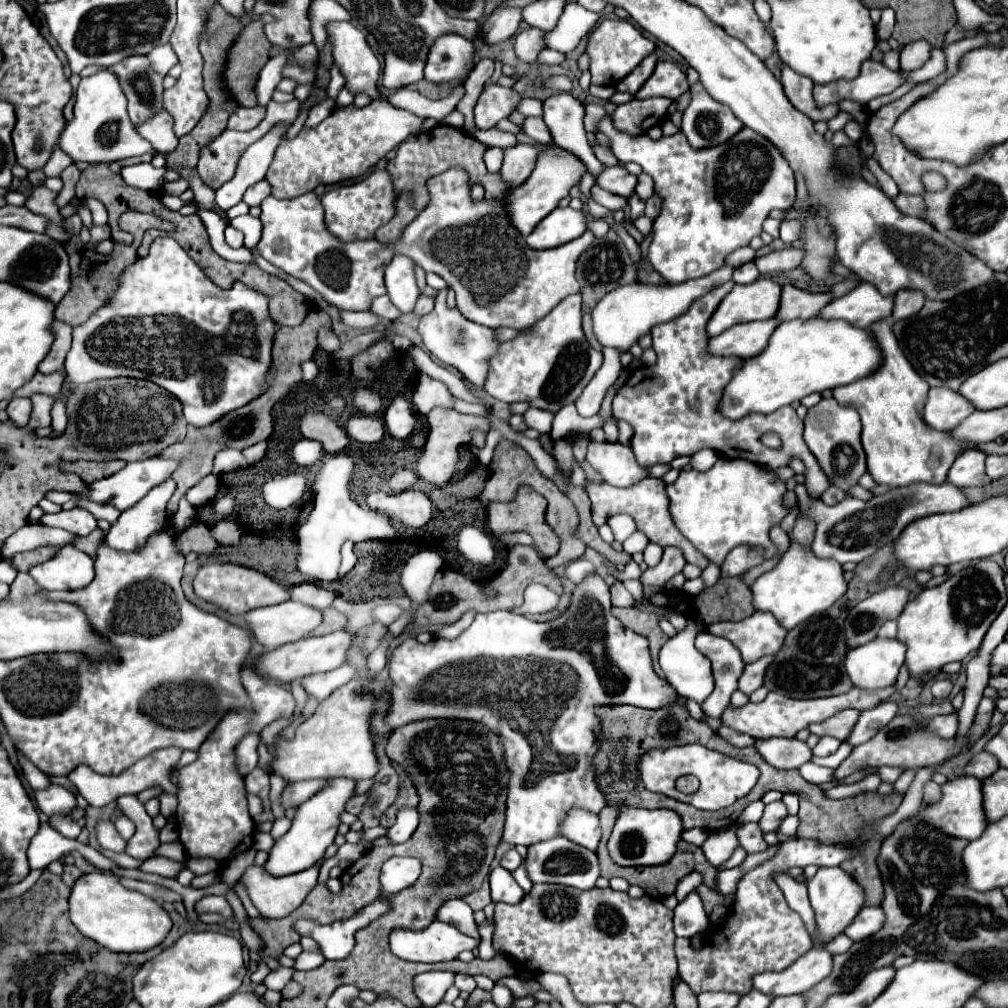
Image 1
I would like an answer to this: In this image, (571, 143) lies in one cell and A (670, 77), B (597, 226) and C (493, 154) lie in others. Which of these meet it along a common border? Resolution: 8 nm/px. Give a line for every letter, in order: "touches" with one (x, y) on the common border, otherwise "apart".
A: apart
B: apart
C: apart

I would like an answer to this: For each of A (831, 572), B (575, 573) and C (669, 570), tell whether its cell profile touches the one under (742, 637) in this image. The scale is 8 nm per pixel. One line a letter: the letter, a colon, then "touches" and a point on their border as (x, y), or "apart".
A: touches (774, 617)
B: apart
C: apart

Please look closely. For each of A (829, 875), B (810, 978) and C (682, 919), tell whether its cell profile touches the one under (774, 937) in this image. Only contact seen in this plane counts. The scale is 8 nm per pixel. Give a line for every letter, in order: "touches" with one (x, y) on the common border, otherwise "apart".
A: touches (829, 866)
B: touches (780, 970)
C: touches (684, 937)

